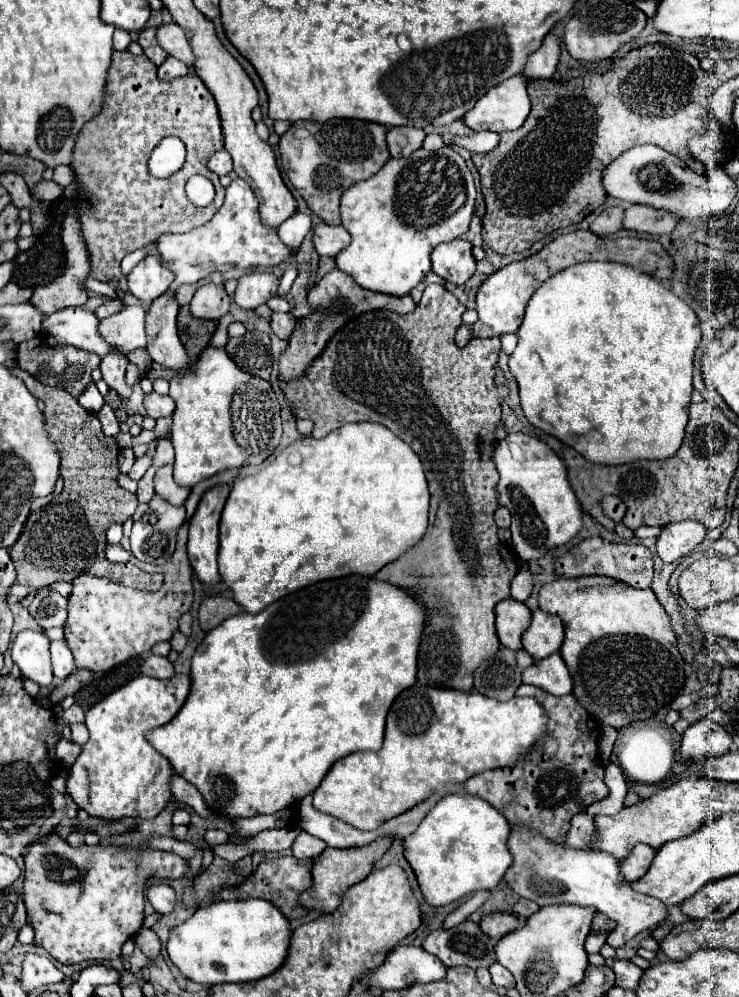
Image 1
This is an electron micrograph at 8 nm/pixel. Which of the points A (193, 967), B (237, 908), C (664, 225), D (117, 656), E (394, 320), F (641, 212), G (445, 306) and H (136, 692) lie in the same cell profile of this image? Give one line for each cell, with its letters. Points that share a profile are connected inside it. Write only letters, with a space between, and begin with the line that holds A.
A B
C F
D
E G
H

